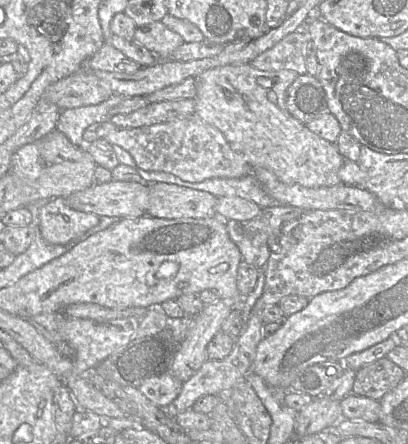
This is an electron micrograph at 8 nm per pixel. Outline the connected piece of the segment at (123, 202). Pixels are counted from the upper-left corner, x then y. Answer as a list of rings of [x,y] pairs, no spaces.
[[[111,181],[64,197],[73,210],[113,218],[137,218],[146,215],[149,185]]]

